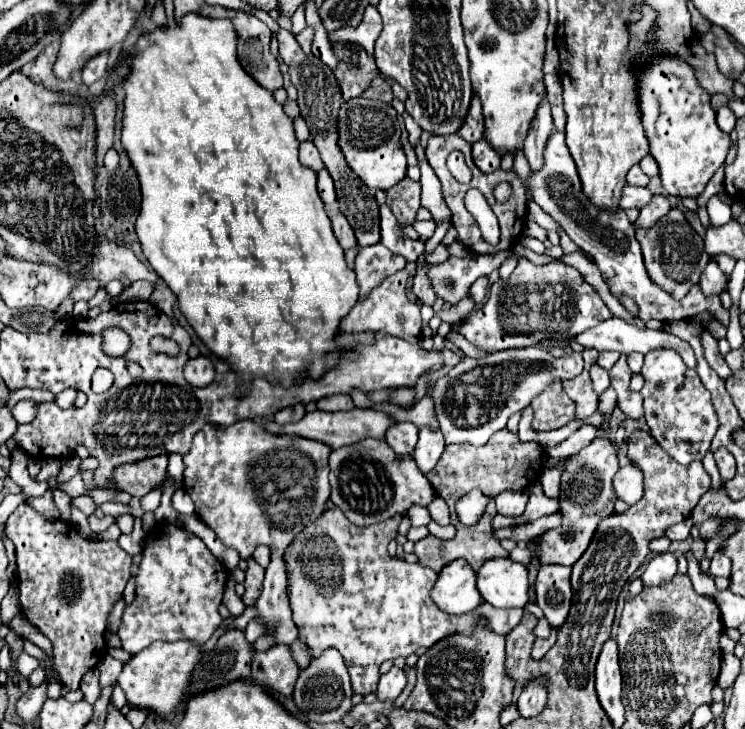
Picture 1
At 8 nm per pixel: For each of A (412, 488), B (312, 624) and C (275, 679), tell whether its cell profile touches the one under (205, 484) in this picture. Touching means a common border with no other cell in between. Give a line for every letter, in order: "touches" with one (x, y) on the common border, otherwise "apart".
A: touches (328, 474)
B: touches (286, 572)
C: touches (282, 643)

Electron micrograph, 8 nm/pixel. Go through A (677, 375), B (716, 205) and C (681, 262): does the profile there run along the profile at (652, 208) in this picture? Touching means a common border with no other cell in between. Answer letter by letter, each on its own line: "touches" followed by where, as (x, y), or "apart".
A: apart
B: apart
C: touches (652, 224)

